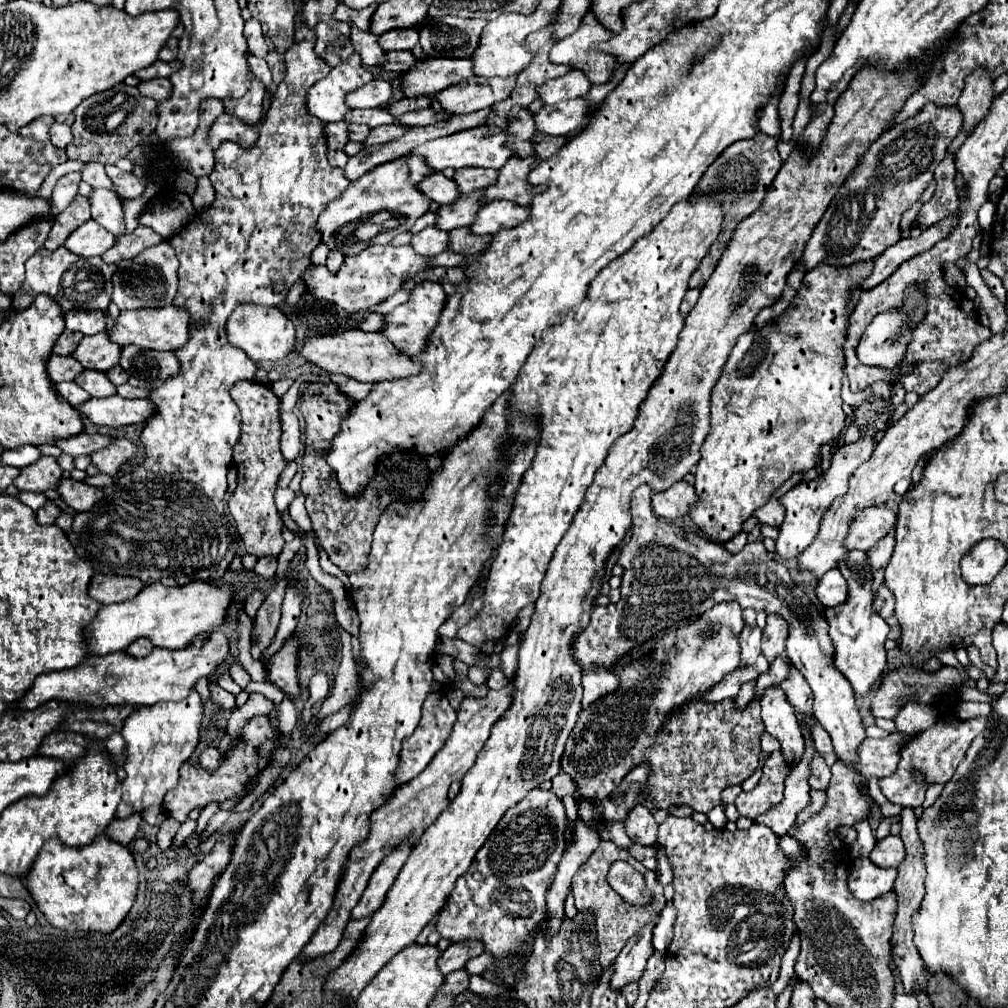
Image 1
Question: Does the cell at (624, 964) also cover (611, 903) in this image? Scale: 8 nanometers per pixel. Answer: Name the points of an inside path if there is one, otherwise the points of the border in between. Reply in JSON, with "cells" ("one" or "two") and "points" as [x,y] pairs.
{"cells":"two","points":[[614,964],[625,943],[630,938],[634,938],[650,922],[651,917],[656,912],[660,912]]}

